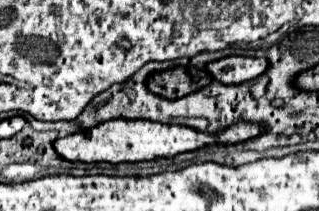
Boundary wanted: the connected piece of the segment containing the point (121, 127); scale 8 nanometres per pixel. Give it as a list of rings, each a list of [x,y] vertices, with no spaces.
[[[115,118],[101,122],[99,126],[93,126],[89,132],[75,132],[65,138],[57,138],[53,142],[57,154],[69,162],[139,162],[139,160],[153,160],[153,158],[171,158],[175,154],[187,152],[187,150],[197,150],[215,142],[223,144],[237,144],[249,138],[255,138],[261,134],[259,124],[249,124],[249,122],[237,122],[235,126],[227,128],[225,132],[217,136],[209,136],[203,132],[197,132],[189,126],[171,126],[171,124],[161,124],[153,120],[125,120],[125,118]]]

